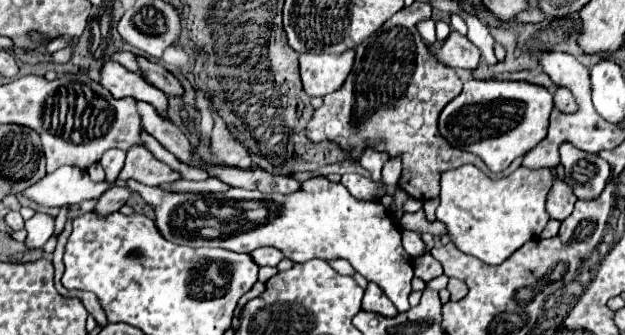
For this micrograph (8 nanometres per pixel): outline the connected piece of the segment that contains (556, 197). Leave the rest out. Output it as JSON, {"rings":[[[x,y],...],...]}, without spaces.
{"rings":[[[554,180],[554,186],[550,190],[550,196],[548,196],[548,214],[552,220],[564,220],[572,214],[574,210],[574,204],[576,204],[576,196],[572,194],[572,190],[568,188],[566,182],[562,180]]]}

